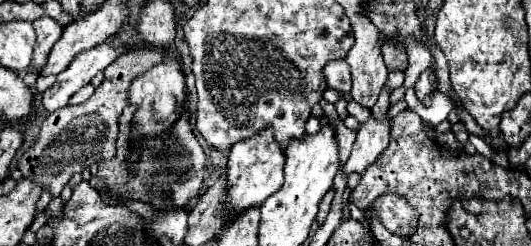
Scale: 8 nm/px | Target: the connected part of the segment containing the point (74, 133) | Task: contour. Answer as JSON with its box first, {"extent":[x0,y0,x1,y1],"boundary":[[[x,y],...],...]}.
{"extent":[18,47,162,197],"boundary":[[[152,47],[132,49],[130,53],[116,59],[110,67],[106,67],[106,77],[102,85],[94,91],[94,95],[76,105],[76,107],[62,107],[50,113],[42,121],[42,129],[34,145],[28,153],[22,155],[18,161],[18,169],[22,171],[24,179],[38,183],[42,189],[50,189],[52,197],[58,197],[62,187],[70,181],[74,173],[82,173],[84,167],[90,167],[96,161],[110,159],[116,153],[116,137],[118,137],[118,117],[122,109],[128,105],[128,89],[130,83],[146,73],[154,63],[162,63],[162,51],[154,51]]]}

